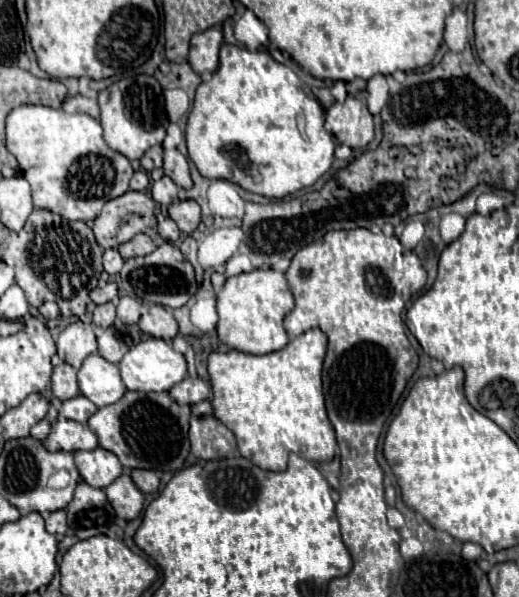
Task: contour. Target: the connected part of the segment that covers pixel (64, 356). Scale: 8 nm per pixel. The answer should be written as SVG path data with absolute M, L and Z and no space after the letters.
M75 322L59 332L57 356L67 364L71 364L73 368L79 368L83 360L95 352L97 352L97 340L91 324Z

